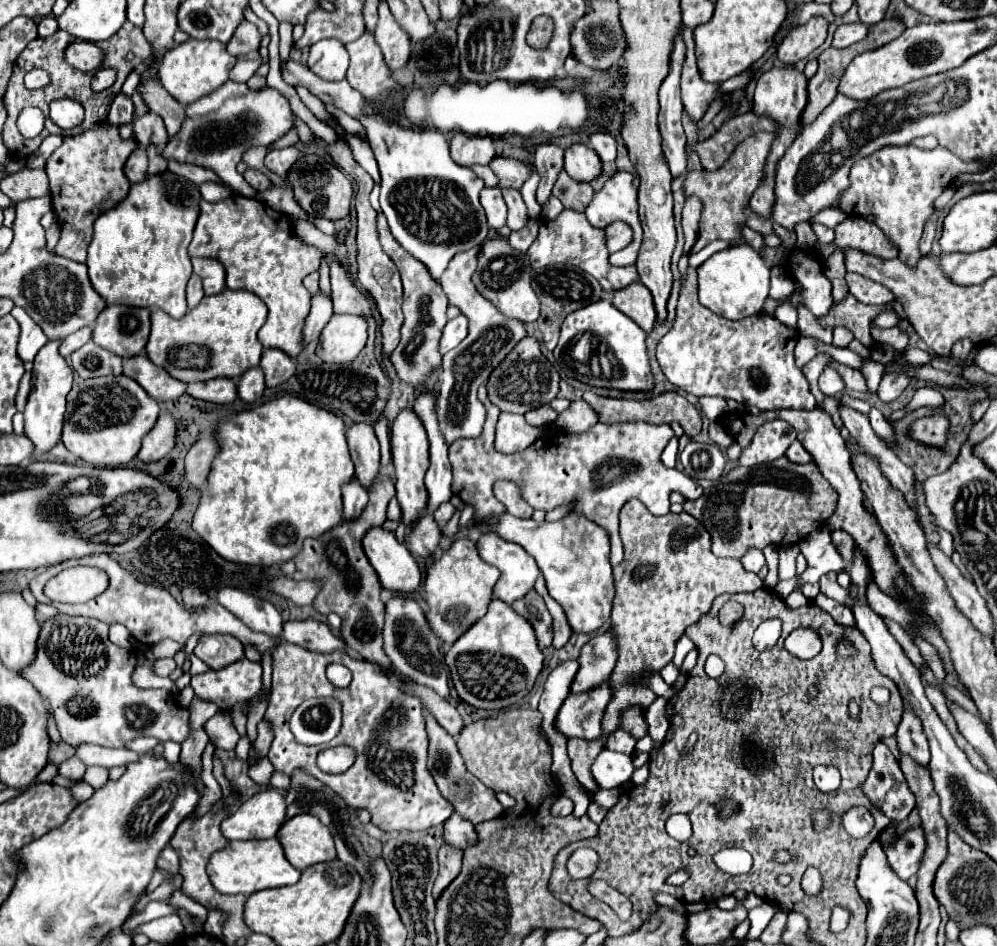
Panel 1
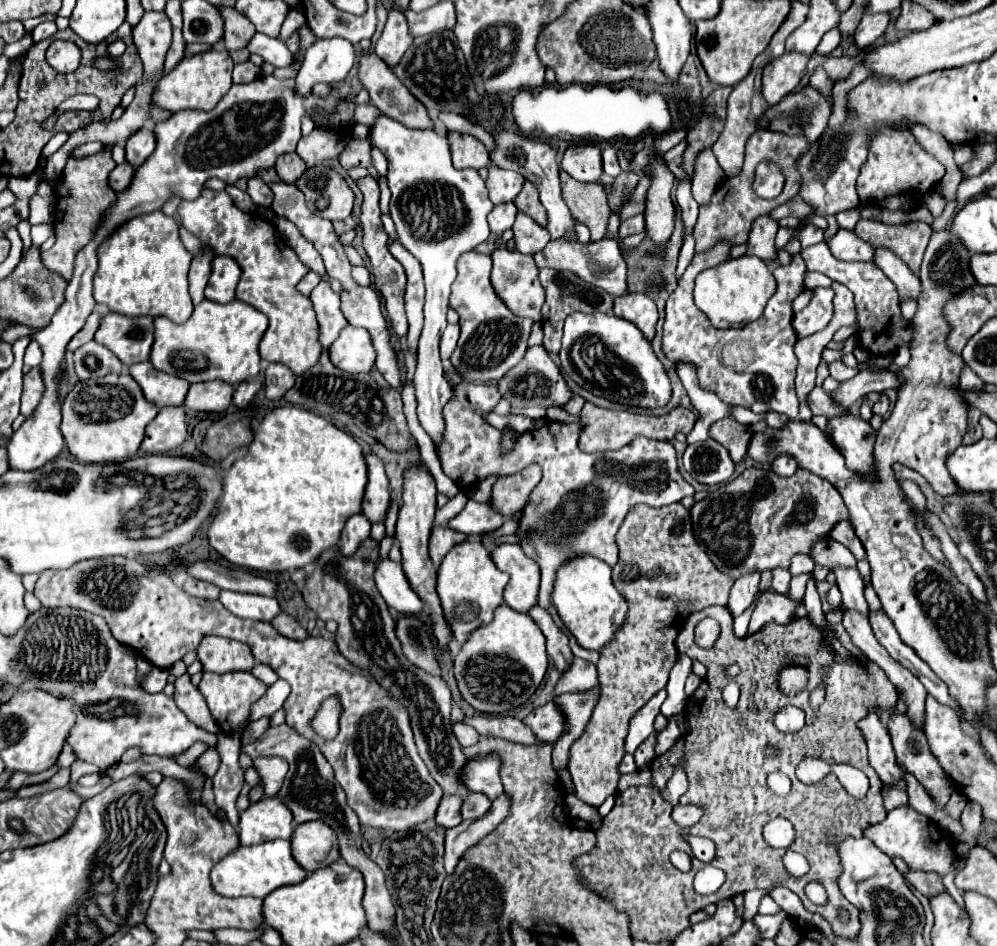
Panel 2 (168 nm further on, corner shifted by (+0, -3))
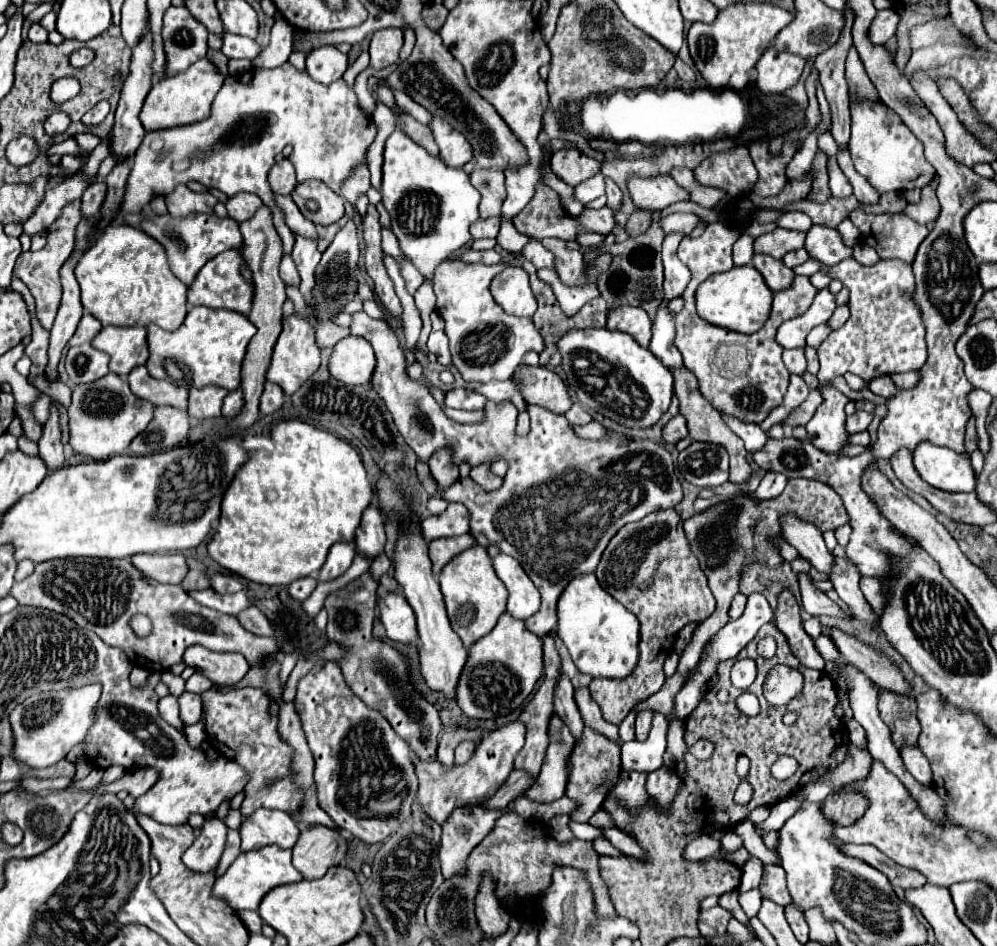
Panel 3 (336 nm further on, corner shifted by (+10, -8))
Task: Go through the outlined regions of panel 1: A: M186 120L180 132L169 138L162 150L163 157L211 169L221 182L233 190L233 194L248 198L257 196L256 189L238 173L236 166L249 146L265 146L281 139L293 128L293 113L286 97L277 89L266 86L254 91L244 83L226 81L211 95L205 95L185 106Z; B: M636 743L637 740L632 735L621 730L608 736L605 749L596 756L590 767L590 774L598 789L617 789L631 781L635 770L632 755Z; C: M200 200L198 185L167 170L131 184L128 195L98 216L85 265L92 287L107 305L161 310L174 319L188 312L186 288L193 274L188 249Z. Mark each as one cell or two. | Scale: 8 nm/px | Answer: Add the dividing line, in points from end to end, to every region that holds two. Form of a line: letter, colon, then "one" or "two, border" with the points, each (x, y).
A: one
B: two, border (605, 748), (618, 752), (631, 755)
C: one

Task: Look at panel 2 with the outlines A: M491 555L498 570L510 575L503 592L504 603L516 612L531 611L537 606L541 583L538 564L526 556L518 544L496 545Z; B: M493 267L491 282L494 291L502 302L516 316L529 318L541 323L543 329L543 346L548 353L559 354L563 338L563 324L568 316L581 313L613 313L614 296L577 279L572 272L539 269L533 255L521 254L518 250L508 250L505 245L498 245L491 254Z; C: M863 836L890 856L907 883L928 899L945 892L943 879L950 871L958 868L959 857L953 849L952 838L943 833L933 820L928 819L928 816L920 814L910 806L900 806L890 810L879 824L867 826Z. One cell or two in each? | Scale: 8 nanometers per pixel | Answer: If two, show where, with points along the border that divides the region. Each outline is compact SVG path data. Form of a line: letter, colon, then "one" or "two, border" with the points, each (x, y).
A: one
B: two, border (539, 269), (538, 279), (544, 291), (540, 321)
C: two, border (891, 857), (898, 856), (915, 870), (932, 870), (942, 879)

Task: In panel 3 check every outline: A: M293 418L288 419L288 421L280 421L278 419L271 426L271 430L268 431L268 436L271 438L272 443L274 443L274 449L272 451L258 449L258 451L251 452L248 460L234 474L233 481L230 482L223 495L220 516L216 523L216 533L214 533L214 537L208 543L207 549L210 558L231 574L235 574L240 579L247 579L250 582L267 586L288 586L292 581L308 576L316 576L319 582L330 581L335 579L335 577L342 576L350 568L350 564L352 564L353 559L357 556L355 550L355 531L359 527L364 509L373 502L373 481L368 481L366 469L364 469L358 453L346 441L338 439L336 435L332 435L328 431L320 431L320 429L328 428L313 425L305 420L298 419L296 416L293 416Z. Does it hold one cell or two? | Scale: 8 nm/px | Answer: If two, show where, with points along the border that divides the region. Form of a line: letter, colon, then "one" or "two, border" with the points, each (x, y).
A: two, border (354, 540), (339, 540), (335, 542), (329, 548), (325, 561), (318, 569), (317, 575)

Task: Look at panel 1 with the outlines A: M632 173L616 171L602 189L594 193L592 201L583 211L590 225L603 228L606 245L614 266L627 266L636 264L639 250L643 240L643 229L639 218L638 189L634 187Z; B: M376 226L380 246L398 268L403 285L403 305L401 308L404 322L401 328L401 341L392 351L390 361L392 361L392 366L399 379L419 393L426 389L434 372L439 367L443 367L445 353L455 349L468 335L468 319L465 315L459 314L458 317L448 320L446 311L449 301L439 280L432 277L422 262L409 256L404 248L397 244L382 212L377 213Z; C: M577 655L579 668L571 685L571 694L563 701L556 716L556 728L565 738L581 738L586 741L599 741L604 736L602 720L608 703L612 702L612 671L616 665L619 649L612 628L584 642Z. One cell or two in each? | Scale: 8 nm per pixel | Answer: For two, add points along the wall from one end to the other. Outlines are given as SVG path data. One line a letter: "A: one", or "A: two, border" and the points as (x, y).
A: two, border (603, 228), (612, 221), (622, 220), (632, 232), (630, 242), (610, 255)
B: two, border (448, 320), (441, 331), (438, 344), (439, 352), (442, 356)
C: two, border (609, 678), (586, 691), (571, 693)

